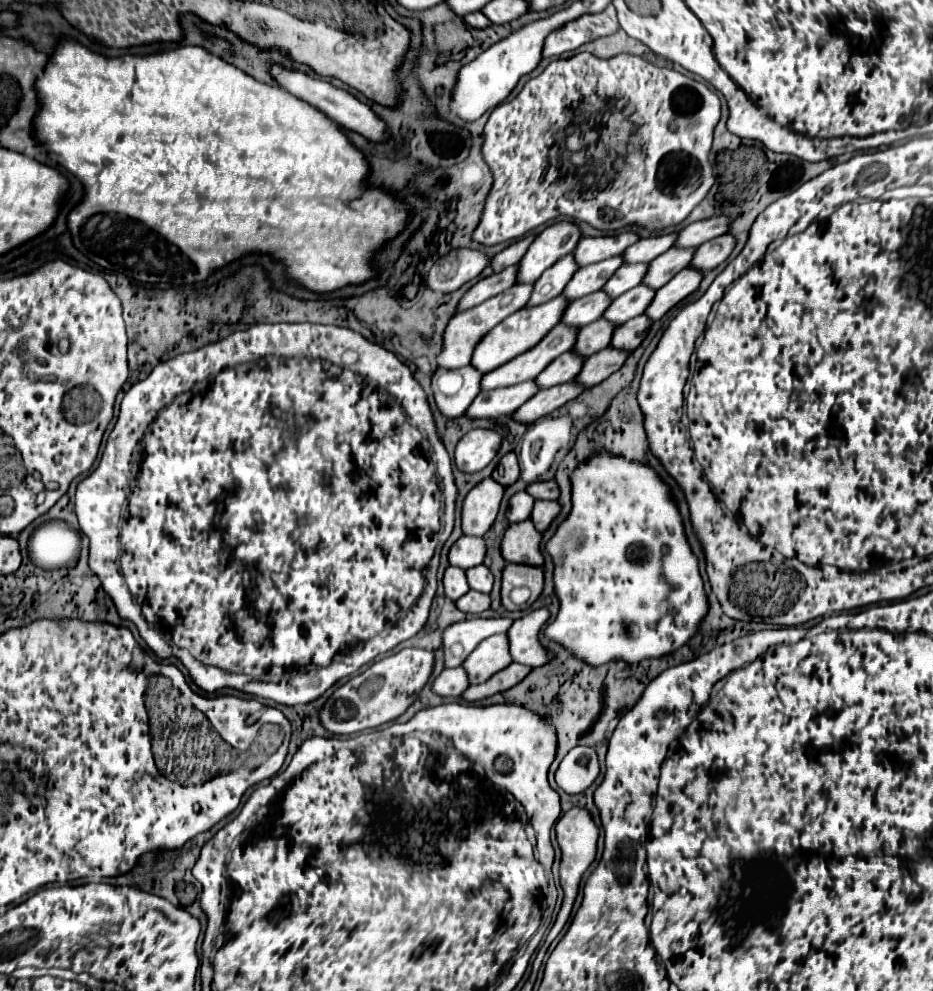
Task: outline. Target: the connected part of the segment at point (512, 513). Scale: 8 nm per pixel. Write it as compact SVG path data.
M520 491L516 493L512 499L510 499L510 509L506 513L508 521L510 523L520 523L520 521L526 521L530 519L530 513L534 509L534 503L536 499L532 495L528 495L526 491Z

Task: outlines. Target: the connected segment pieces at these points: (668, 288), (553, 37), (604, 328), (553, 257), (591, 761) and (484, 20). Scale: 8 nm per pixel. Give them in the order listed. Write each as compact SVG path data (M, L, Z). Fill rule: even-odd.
M686 267L684 271L674 275L660 291L656 291L656 297L650 305L650 309L646 309L646 315L652 317L652 321L658 321L676 303L686 299L690 293L694 293L700 287L702 279L704 279L704 273L700 269Z
M609 4L603 11L596 15L580 17L562 29L548 35L544 45L546 55L562 55L564 51L574 51L580 45L594 41L598 37L608 37L618 31L618 19L613 4Z
M598 319L590 325L580 327L578 341L576 341L574 349L580 349L580 353L584 353L584 357L590 357L592 353L606 349L612 341L612 333L614 333L616 327L618 325L608 321L608 319Z
M558 221L554 225L548 225L534 239L528 253L520 261L518 283L536 283L548 267L552 267L560 257L572 253L580 239L582 239L580 227L570 221Z
M574 747L556 771L556 783L566 793L582 793L600 775L598 755L592 747Z
M482 11L468 13L468 15L464 17L464 21L466 21L468 25L472 25L472 27L478 27L478 29L484 29L484 27L488 27L488 25L490 25L490 19L488 19Z

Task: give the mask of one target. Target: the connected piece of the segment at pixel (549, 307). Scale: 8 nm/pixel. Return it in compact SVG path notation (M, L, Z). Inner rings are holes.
M558 295L542 305L534 305L534 307L524 307L520 311L516 311L514 315L506 317L502 323L498 323L474 349L474 357L472 357L472 365L476 365L476 369L480 369L482 373L488 373L488 371L494 371L496 367L508 363L510 359L522 355L524 351L532 349L534 345L538 345L542 341L542 337L552 329L556 327L556 323L560 323L564 311L566 311L566 305L570 301L564 297L564 295Z

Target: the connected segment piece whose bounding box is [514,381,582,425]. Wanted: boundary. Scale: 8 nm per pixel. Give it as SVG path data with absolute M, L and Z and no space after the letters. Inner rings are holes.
M572 381L570 383L562 383L562 385L554 385L554 387L548 387L548 389L540 389L540 393L536 393L536 397L528 399L516 413L514 413L514 419L518 423L534 423L536 419L544 417L544 415L550 415L552 411L560 409L562 405L566 405L568 401L576 399L580 395L582 387L574 385Z

